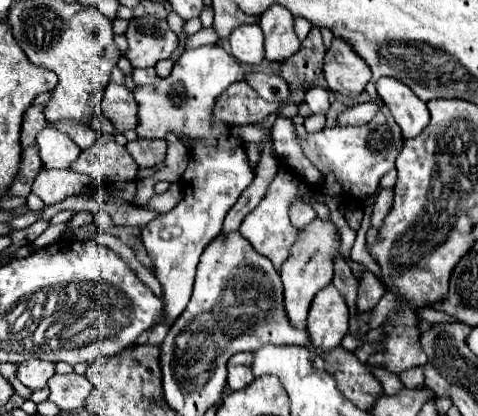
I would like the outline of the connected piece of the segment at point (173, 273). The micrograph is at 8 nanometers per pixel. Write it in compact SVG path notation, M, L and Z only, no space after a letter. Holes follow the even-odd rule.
M202 45L196 49L188 49L182 57L174 63L172 73L166 79L158 79L156 85L136 87L134 97L138 101L138 137L144 139L160 139L168 131L176 135L188 135L194 141L192 163L188 165L184 175L180 177L182 187L182 201L168 213L158 215L142 229L142 243L152 259L156 279L162 285L162 305L164 315L162 319L148 329L148 343L160 347L166 339L166 333L174 325L174 321L186 309L194 273L204 249L220 235L222 221L230 207L238 201L242 191L252 183L254 175L248 165L246 149L238 137L236 125L212 123L212 109L216 99L236 81L244 79L244 69L230 53L226 53L220 45ZM202 153L210 153L212 157L202 157Z

